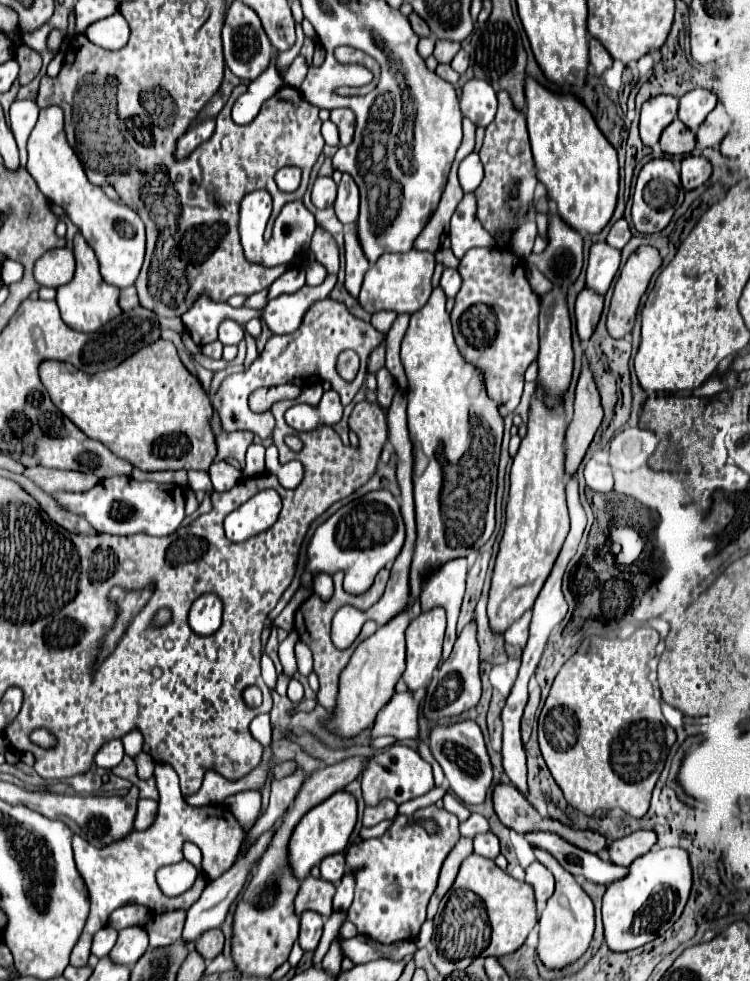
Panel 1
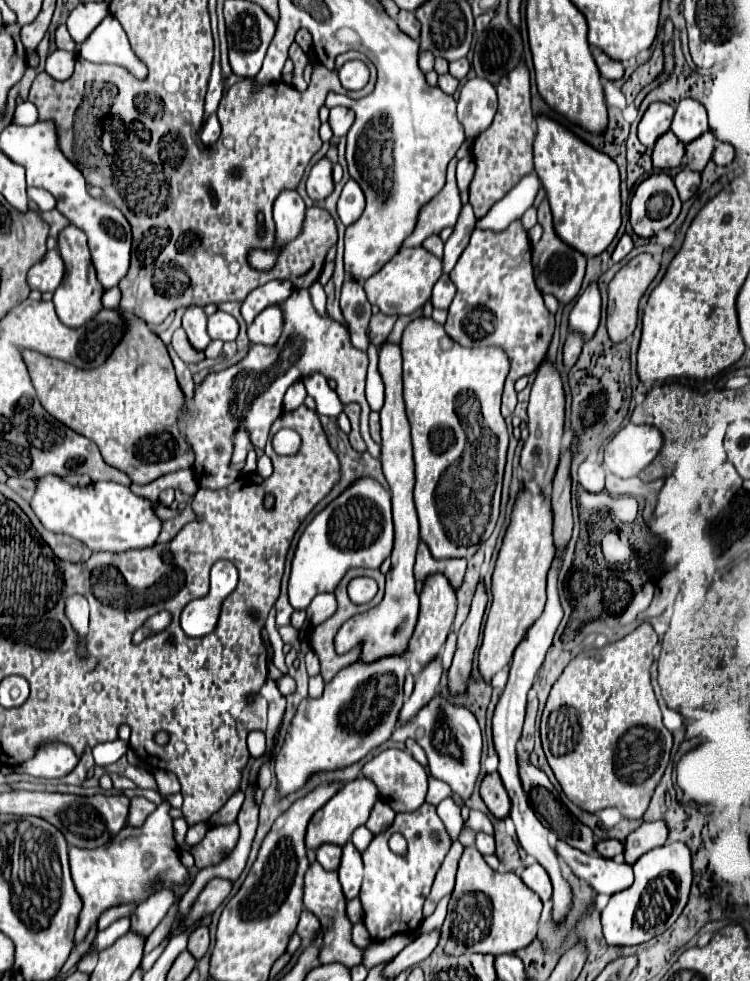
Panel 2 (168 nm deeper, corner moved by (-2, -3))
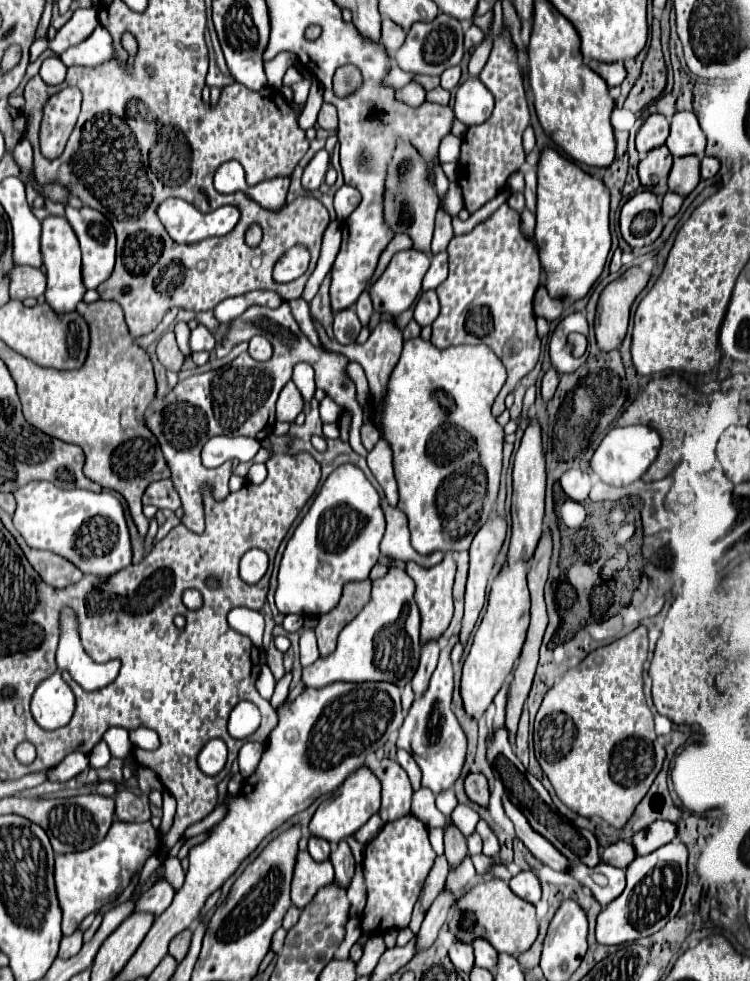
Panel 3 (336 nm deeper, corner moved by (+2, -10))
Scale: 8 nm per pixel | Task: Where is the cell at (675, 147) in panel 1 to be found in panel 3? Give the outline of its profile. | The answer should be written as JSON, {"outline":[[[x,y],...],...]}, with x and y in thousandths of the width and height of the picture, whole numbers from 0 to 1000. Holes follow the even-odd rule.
{"outline":[[[883,148],[877,152],[869,152],[864,160],[853,164],[851,178],[853,178],[856,189],[867,191],[867,189],[875,189],[880,182],[888,182],[893,172],[896,172],[896,158],[891,150]]]}

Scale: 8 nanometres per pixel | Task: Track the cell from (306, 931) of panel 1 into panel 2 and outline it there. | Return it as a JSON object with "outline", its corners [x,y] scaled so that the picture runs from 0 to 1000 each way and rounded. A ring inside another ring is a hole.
{"outline":[[[403,928],[400,932],[400,938],[397,938],[397,944],[395,944],[395,952],[403,956],[403,958],[413,958],[413,954],[419,954],[419,948],[424,948],[424,936],[411,930],[411,928]]]}

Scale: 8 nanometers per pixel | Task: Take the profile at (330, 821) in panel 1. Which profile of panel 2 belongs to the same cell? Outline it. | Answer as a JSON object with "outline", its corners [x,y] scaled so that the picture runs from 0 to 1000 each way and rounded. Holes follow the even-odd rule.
{"outline":[[[480,791],[464,799],[459,799],[413,836],[411,840],[411,848],[408,848],[408,864],[416,864],[421,866],[424,860],[432,860],[432,858],[440,858],[440,860],[461,860],[469,852],[469,848],[488,840],[491,832],[493,832],[493,826],[496,822],[507,815],[507,807],[504,803],[499,801],[496,795]]]}

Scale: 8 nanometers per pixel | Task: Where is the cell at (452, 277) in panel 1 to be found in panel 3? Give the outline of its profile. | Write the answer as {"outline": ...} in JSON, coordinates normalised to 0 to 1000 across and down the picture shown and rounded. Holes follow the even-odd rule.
{"outline":[[[579,295],[565,297],[552,313],[552,325],[565,333],[565,331],[576,331],[579,325],[584,323],[587,317],[587,309],[584,309],[584,301]]]}

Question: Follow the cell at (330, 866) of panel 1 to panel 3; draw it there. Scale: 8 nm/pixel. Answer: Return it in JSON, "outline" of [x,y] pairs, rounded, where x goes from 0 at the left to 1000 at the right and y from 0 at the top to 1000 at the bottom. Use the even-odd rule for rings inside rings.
{"outline":[[[413,853],[413,857],[411,857],[411,870],[416,872],[419,878],[432,880],[432,878],[440,876],[440,859],[435,855]]]}

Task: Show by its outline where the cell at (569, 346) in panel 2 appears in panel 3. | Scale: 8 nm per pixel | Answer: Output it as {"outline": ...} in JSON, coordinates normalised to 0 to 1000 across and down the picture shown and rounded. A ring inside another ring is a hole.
{"outline":[[[733,374],[733,376],[728,378],[725,386],[723,386],[723,405],[725,405],[728,409],[736,407],[739,399],[741,399],[741,394],[744,394],[744,388],[747,388],[744,378],[739,378],[739,374]]]}

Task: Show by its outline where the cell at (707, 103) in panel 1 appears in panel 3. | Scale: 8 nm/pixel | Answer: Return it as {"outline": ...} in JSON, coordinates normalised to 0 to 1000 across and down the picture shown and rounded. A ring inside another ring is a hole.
{"outline":[[[904,113],[893,125],[893,140],[888,150],[899,160],[931,158],[939,160],[941,140],[931,127],[931,119],[923,113]]]}

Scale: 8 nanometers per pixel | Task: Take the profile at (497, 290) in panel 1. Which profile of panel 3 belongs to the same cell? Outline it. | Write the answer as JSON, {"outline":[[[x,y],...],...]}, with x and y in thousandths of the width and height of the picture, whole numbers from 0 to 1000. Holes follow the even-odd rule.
{"outline":[[[669,209],[624,240],[605,242],[597,250],[597,260],[600,278],[581,295],[587,321],[576,329],[573,348],[587,356],[648,350],[667,364],[677,378],[677,386],[656,413],[656,423],[664,425],[675,417],[675,403],[688,397],[720,366],[720,344],[715,339],[709,303],[720,291],[723,270],[712,256],[712,248],[693,238],[693,219],[677,209]]]}

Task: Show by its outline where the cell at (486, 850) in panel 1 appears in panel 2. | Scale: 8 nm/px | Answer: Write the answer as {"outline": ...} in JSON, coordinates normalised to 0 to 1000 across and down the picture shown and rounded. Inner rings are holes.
{"outline":[[[640,848],[640,850],[635,852],[635,864],[637,864],[643,871],[659,871],[659,852]]]}

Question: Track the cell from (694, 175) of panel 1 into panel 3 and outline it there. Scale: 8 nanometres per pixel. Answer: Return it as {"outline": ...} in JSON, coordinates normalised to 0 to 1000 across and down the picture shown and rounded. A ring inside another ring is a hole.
{"outline":[[[891,195],[891,197],[885,199],[885,205],[883,205],[883,217],[885,217],[885,221],[888,221],[888,223],[899,221],[899,219],[907,215],[909,207],[912,207],[912,201],[909,201],[909,199],[904,199],[904,197],[899,197],[899,195]]]}

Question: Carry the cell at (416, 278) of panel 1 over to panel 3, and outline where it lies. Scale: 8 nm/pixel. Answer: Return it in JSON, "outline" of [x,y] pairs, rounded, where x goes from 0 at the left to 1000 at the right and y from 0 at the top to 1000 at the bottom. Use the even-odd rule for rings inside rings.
{"outline":[[[541,254],[541,256],[528,258],[523,262],[520,270],[515,272],[515,276],[509,278],[509,282],[491,293],[491,301],[499,309],[499,317],[504,317],[509,321],[523,321],[523,323],[531,323],[533,319],[539,319],[552,309],[557,299],[563,297],[563,284],[568,280],[571,272],[573,272],[573,264],[563,256]]]}

